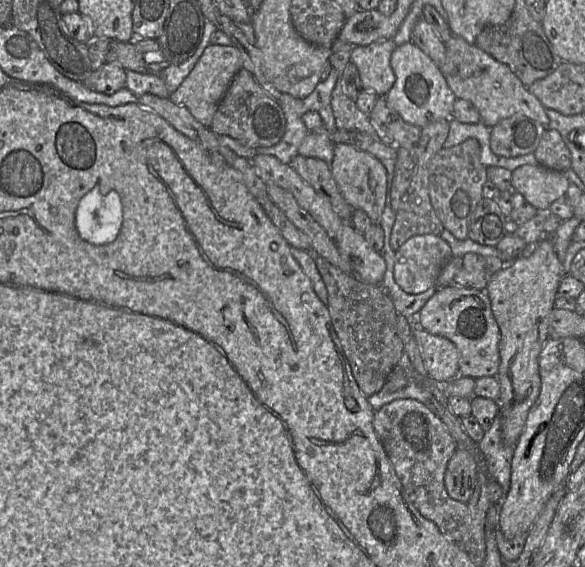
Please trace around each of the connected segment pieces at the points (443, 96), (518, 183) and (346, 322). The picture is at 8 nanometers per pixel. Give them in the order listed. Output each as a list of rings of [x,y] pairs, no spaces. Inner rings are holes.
[[[412,41],[396,47],[391,56],[391,67],[396,80],[385,95],[388,106],[407,123],[423,128],[432,122],[450,119],[456,99],[440,68]]]
[[[523,165],[512,171],[513,189],[538,211],[549,211],[554,201],[566,196],[569,185],[564,172],[541,165]]]
[[[316,256],[316,267],[325,283],[327,309],[335,333],[361,393],[371,397],[384,386],[388,376],[401,361],[406,362],[405,343],[397,330],[397,312],[380,285],[361,282],[352,274],[345,274],[326,259]]]

